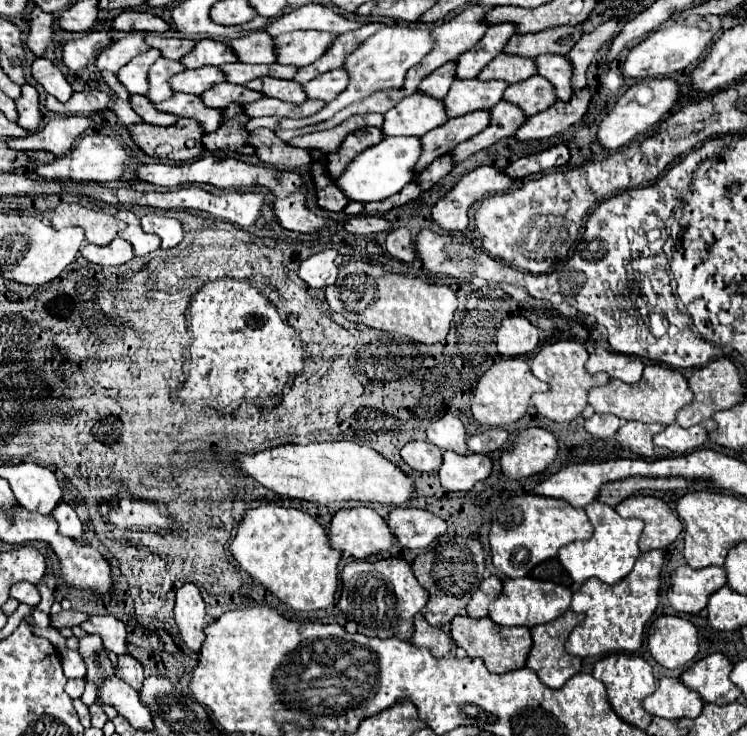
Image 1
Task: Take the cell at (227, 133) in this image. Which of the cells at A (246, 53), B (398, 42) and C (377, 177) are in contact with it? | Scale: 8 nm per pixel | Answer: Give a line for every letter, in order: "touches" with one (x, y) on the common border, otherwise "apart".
A: apart
B: touches (244, 125)
C: apart

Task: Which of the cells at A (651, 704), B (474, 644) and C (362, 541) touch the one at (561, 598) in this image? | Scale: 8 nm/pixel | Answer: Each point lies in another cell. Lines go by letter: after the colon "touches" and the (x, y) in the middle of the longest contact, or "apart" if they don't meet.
A: apart
B: touches (506, 625)
C: apart

